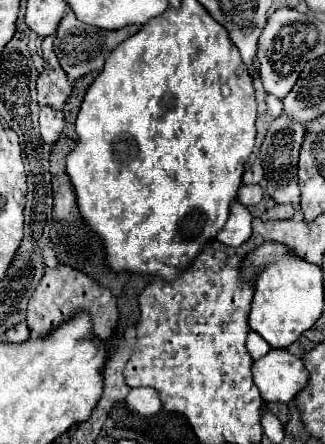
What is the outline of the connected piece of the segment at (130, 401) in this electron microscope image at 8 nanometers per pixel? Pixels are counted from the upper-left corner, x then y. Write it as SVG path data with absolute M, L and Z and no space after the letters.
M135 387L129 391L127 399L125 399L127 407L143 417L151 417L157 413L157 407L161 407L159 395L155 389L151 387Z

